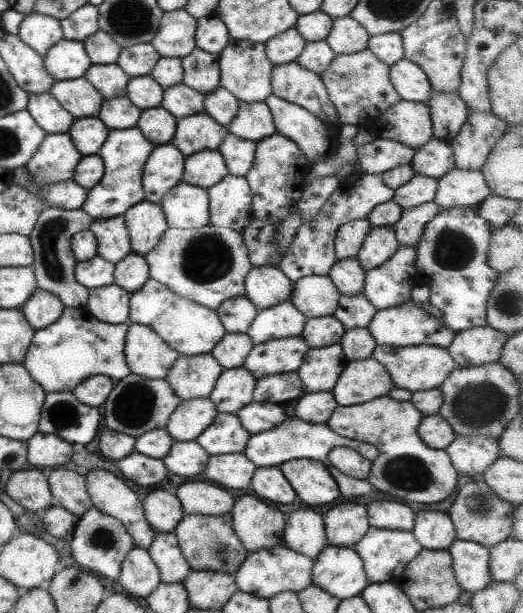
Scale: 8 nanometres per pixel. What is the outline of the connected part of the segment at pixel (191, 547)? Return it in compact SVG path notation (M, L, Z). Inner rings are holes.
M230 512L218 516L183 514L173 534L175 534L182 557L186 559L187 565L193 571L215 571L233 575L248 555L233 531Z

